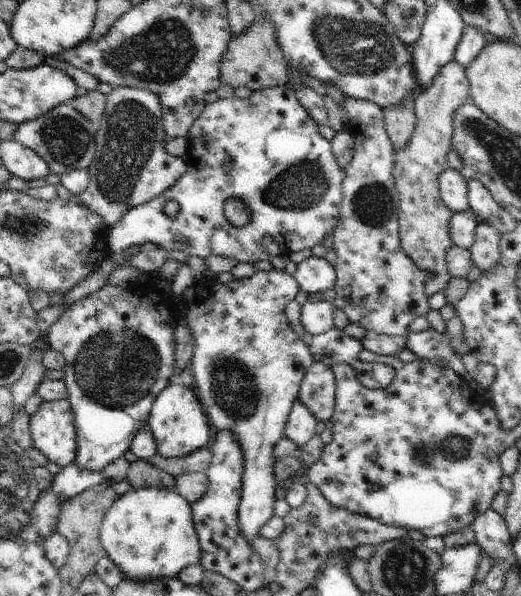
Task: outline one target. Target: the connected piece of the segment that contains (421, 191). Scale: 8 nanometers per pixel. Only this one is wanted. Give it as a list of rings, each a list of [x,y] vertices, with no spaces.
[[[455,61],[448,62],[447,65],[439,71],[439,75],[431,81],[427,89],[417,92],[415,103],[415,130],[411,141],[407,143],[405,149],[395,149],[393,159],[393,178],[395,187],[399,195],[399,239],[400,245],[405,254],[419,267],[425,271],[433,273],[433,279],[427,281],[425,285],[425,295],[430,298],[435,293],[444,292],[445,287],[452,280],[446,267],[447,253],[454,247],[449,235],[449,219],[451,219],[451,209],[448,209],[441,201],[439,193],[439,177],[446,171],[447,153],[451,149],[452,134],[454,131],[453,115],[457,109],[468,101],[470,85],[465,75],[465,67],[457,65]]]

